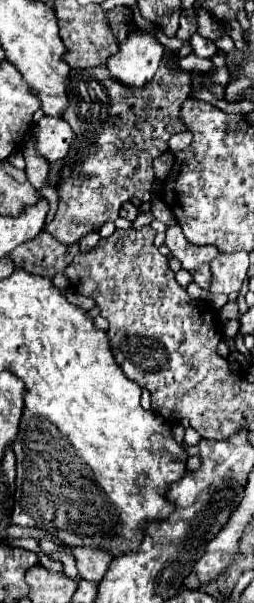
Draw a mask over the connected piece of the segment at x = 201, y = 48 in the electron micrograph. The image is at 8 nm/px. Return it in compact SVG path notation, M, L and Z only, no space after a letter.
M195 33L195 35L191 37L191 47L193 47L195 55L197 55L197 57L203 57L203 59L211 59L211 57L217 53L215 43L203 39L199 33Z

